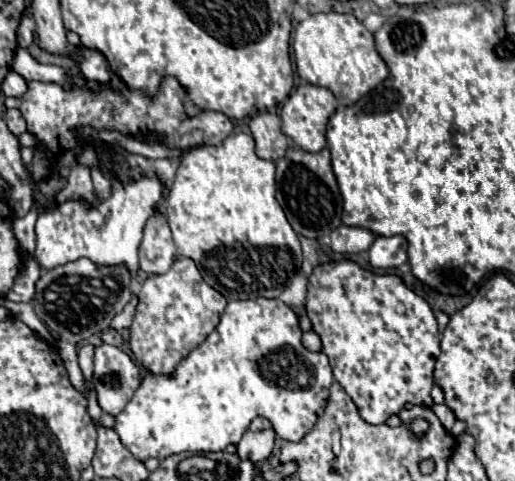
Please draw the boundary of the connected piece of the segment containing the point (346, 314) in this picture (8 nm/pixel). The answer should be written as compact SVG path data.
M339 261L339 263L327 263L327 265L319 265L315 267L315 271L311 273L309 277L309 287L307 287L307 315L313 323L313 331L321 337L323 341L323 353L329 357L329 363L331 363L331 369L333 369L333 377L343 385L343 389L351 395L353 403L357 405L361 417L367 421L367 423L373 423L373 425L379 425L379 423L385 423L391 415L399 413L403 409L405 403L413 403L413 405L425 405L425 407L431 407L433 405L433 399L431 399L431 387L433 387L433 369L435 369L435 361L437 357L441 355L441 349L439 349L439 341L441 341L441 335L439 335L439 329L437 329L437 323L435 323L435 317L433 317L433 311L431 307L427 305L425 299L421 299L419 295L415 295L411 289L407 289L407 285L397 277L397 275L375 275L371 271L365 271L361 269L357 263L353 261Z

